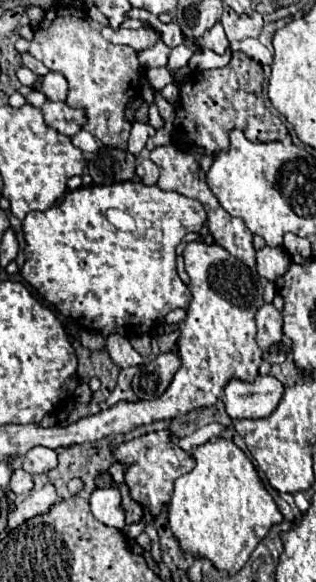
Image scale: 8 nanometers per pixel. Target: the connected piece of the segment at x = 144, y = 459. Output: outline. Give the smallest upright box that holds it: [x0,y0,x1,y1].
[112,431,194,517]

